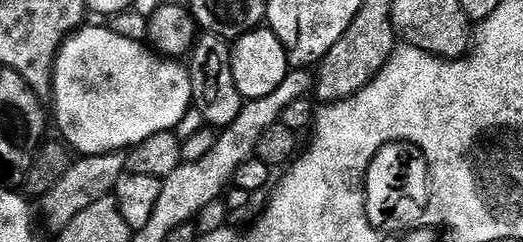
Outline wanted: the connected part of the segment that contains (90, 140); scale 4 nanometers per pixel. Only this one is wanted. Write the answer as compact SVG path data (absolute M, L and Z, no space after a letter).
M84 26L77 32L72 32L59 47L59 53L55 55L55 71L53 73L53 101L55 100L55 112L53 108L53 120L59 123L62 139L80 157L96 156L97 154L105 154L106 152L123 152L135 147L136 144L145 142L145 138L153 138L153 134L161 134L169 132L181 122L181 118L185 118L185 114L192 111L191 103L191 73L186 67L183 68L182 63L176 62L171 58L164 58L156 54L146 43L138 44L137 42L129 42L129 38L121 38L121 34L113 34L113 30L109 26L103 28L90 28Z

